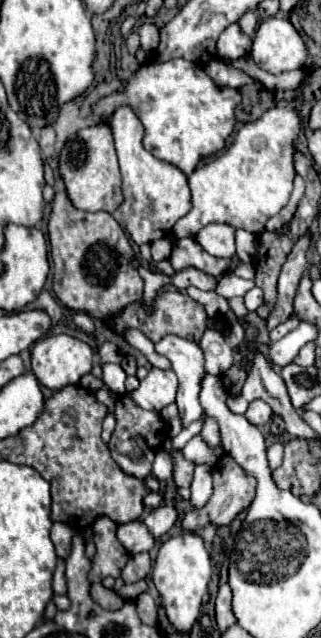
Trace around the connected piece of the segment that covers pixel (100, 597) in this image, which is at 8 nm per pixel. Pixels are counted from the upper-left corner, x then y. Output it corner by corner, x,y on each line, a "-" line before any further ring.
94,584
90,594
92,594
92,600
96,604
100,604
104,610
118,610
118,608
124,606
124,598
120,598
114,590
108,590
100,584

